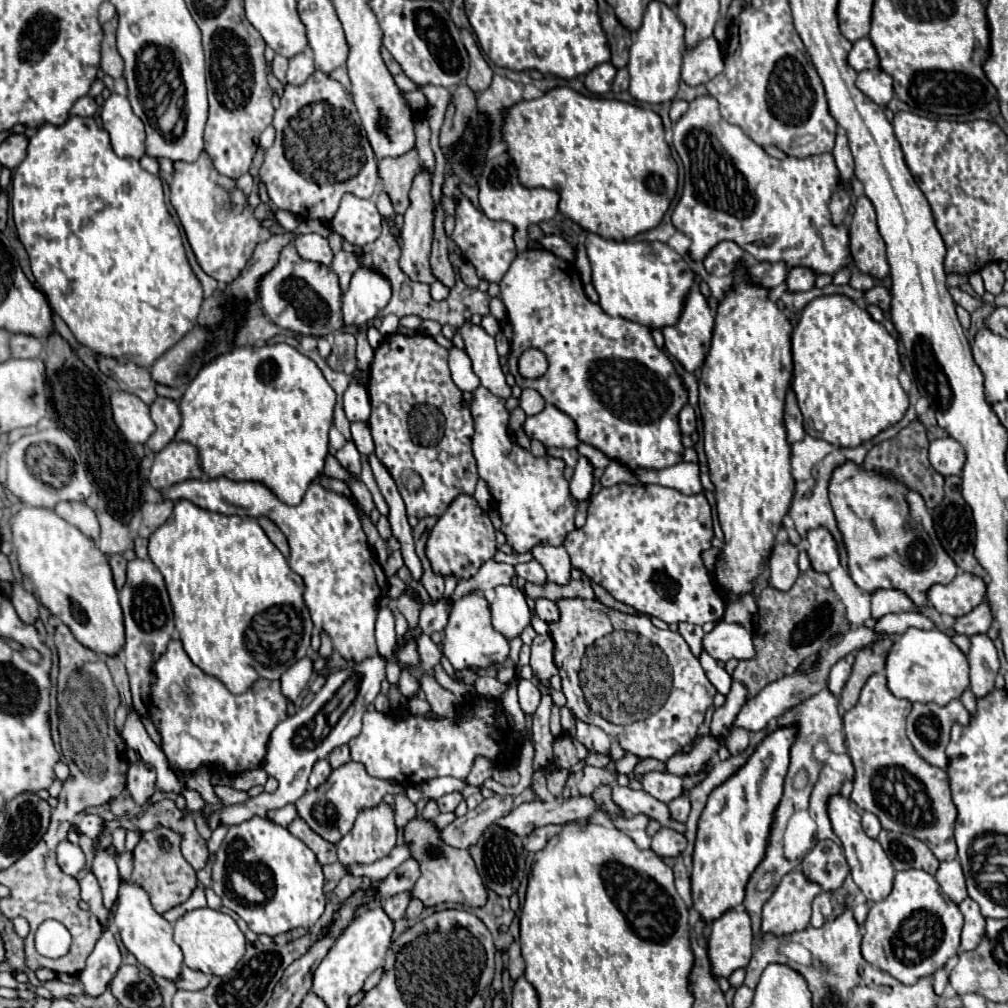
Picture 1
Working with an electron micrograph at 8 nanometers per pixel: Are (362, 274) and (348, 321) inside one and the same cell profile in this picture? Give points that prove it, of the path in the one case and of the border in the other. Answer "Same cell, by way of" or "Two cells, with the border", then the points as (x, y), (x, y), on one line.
Same cell, by way of (350, 301)

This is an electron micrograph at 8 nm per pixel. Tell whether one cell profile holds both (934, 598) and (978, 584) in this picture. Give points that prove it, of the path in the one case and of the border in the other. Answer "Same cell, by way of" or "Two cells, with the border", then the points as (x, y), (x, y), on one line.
Same cell, by way of (940, 594)

